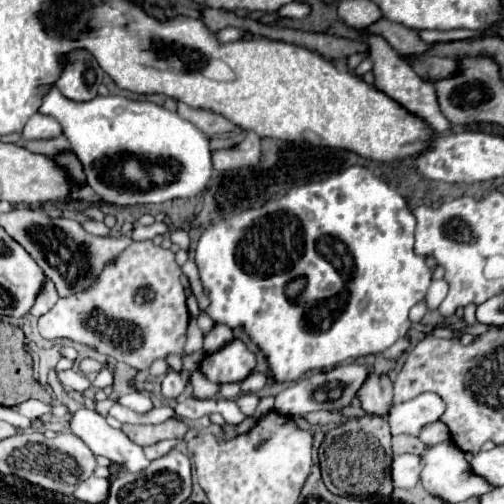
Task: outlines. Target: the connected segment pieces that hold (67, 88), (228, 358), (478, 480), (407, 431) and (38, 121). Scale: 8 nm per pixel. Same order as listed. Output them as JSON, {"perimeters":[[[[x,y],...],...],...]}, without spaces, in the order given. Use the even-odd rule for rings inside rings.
{"perimeters":[[[[73,49],[59,57],[59,91],[75,101],[89,101],[103,83],[103,69],[87,49]]],[[[235,339],[213,355],[207,355],[201,363],[201,371],[215,383],[243,381],[255,367],[255,355],[243,341]]],[[[443,441],[439,445],[429,447],[429,451],[423,455],[423,463],[425,467],[421,473],[421,483],[429,491],[429,495],[441,499],[443,503],[461,503],[471,497],[483,497],[485,493],[489,493],[489,489],[495,489],[493,485],[489,485],[489,481],[485,481],[485,477],[469,469],[465,453],[457,449],[457,445],[453,445],[451,441]]],[[[423,393],[407,403],[393,405],[389,411],[389,425],[393,435],[419,435],[425,425],[441,419],[445,413],[445,401],[435,393]]],[[[35,113],[25,129],[23,129],[23,139],[25,141],[35,141],[35,139],[53,139],[53,137],[59,137],[61,135],[61,125],[49,117],[49,115],[41,115],[41,113]]]]}

